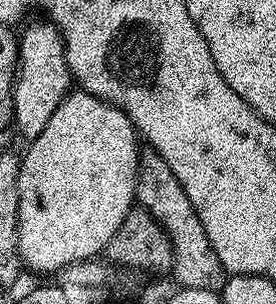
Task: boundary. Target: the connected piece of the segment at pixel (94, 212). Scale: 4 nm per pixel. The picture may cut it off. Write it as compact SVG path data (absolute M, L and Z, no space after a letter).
M72 90L67 98L61 101L61 105L57 105L57 113L53 113L53 117L49 117L49 125L45 125L45 129L41 129L39 136L26 144L27 152L22 152L19 161L17 249L19 250L22 266L26 270L28 267L31 271L60 270L62 272L74 263L80 263L83 260L94 260L100 253L106 252L109 241L113 241L113 233L117 233L117 229L121 229L121 221L125 221L125 217L133 209L135 203L135 182L139 176L139 160L141 158L139 143L141 144L141 136L135 130L135 126L131 124L131 118L124 111L85 90Z

